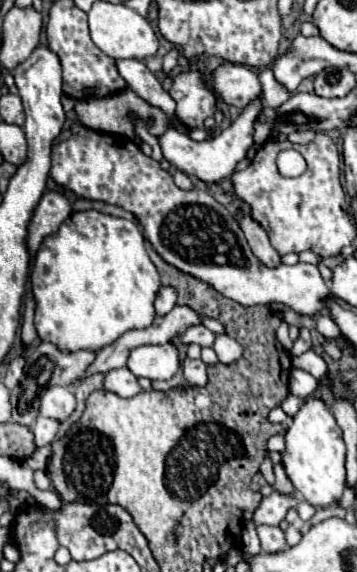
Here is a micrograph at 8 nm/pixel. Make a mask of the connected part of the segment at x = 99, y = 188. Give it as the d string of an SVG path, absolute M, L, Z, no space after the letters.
M74 124L72 136L52 146L50 176L76 196L116 204L132 212L140 220L144 236L168 264L210 282L220 294L242 306L280 302L302 316L318 316L326 302L334 300L314 264L264 266L252 254L238 220L218 200L206 190L180 190L172 174L146 156L132 138L98 134Z

